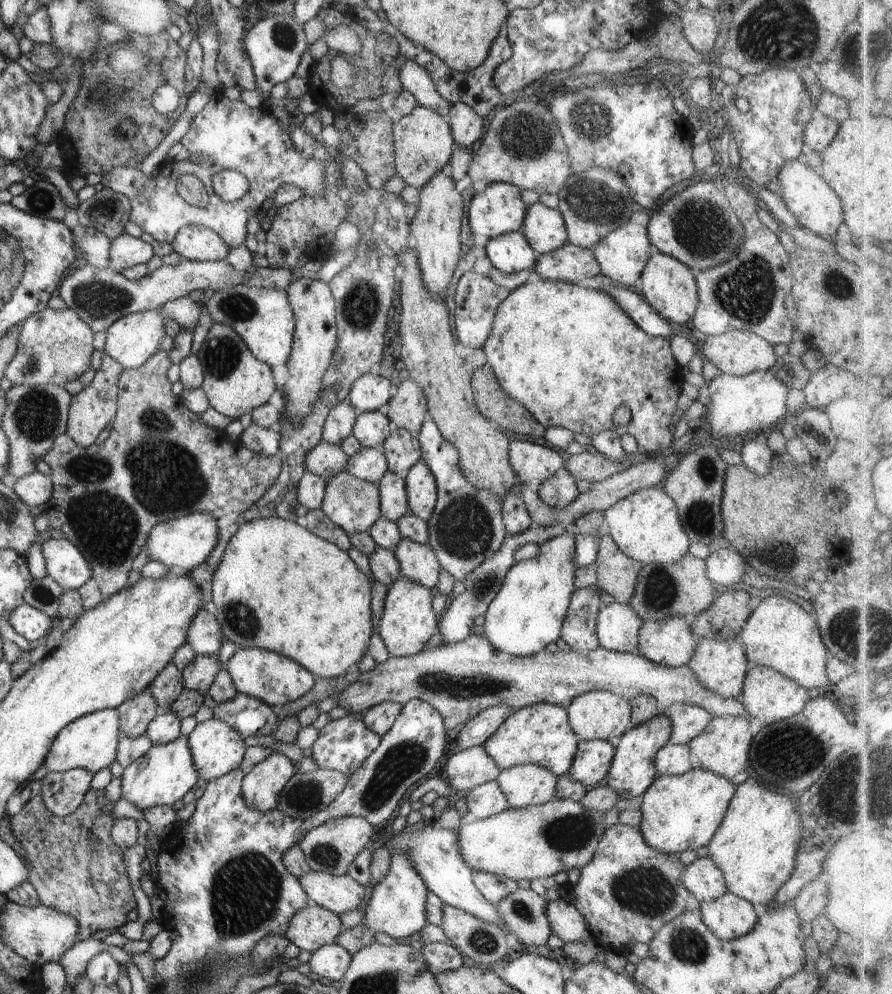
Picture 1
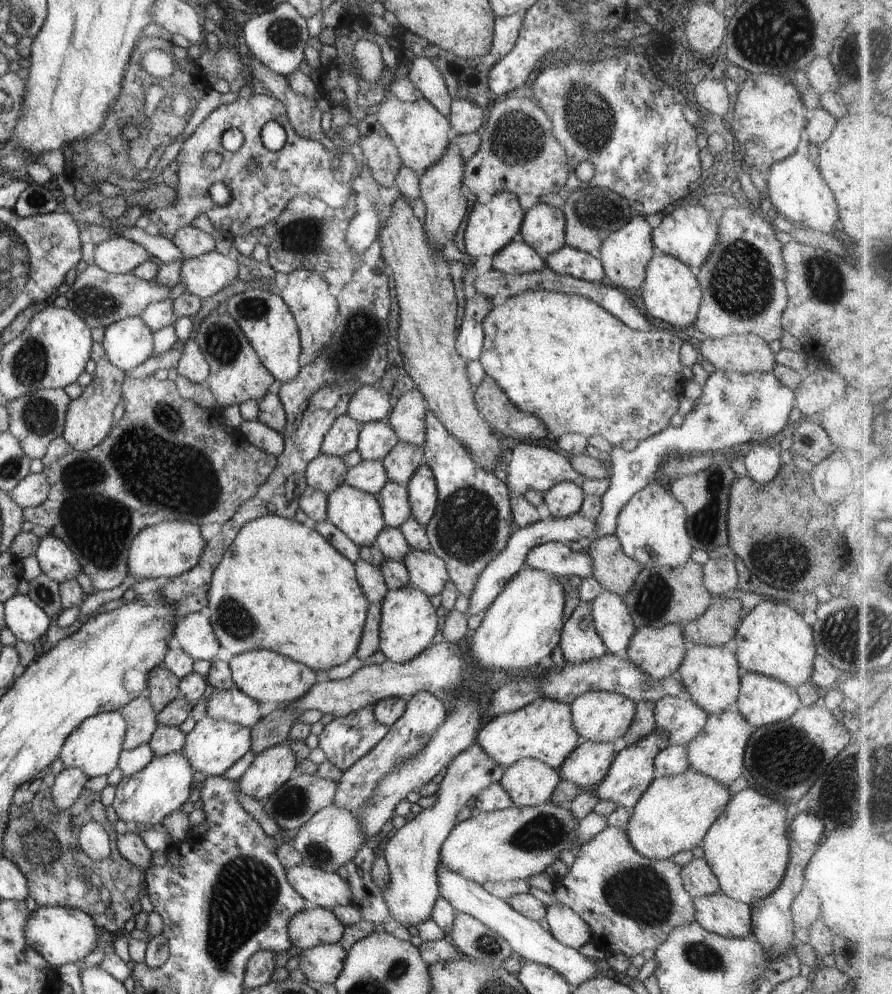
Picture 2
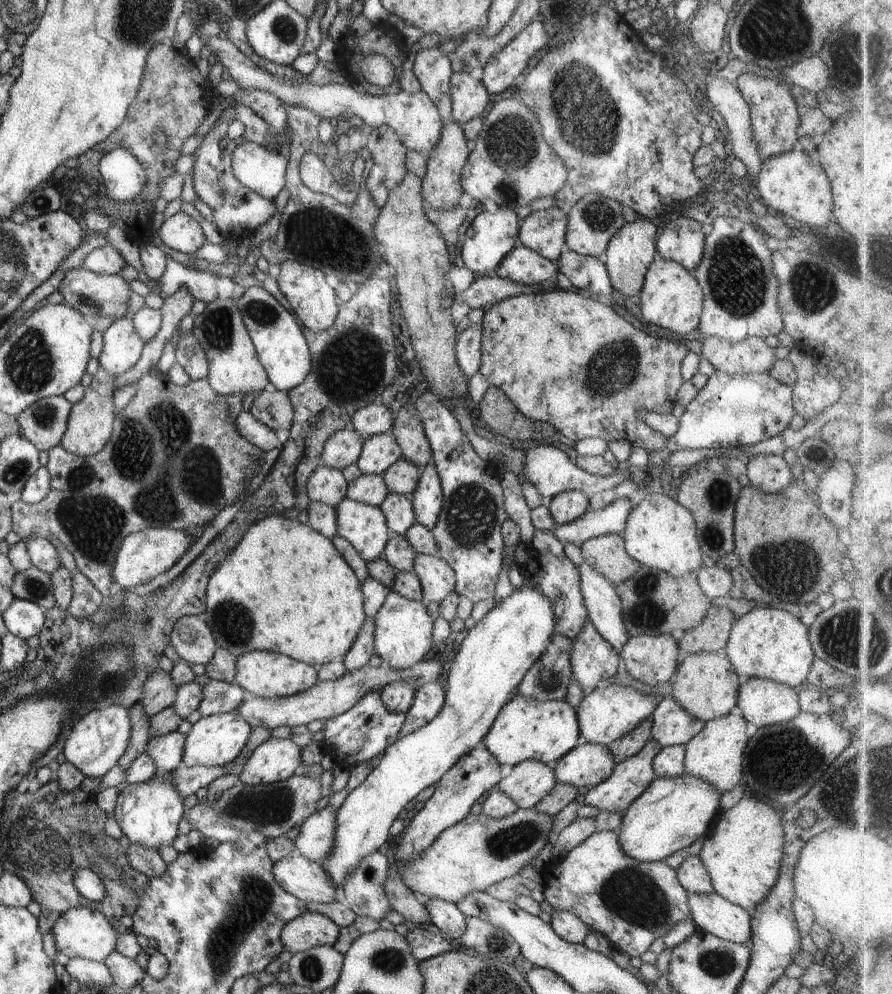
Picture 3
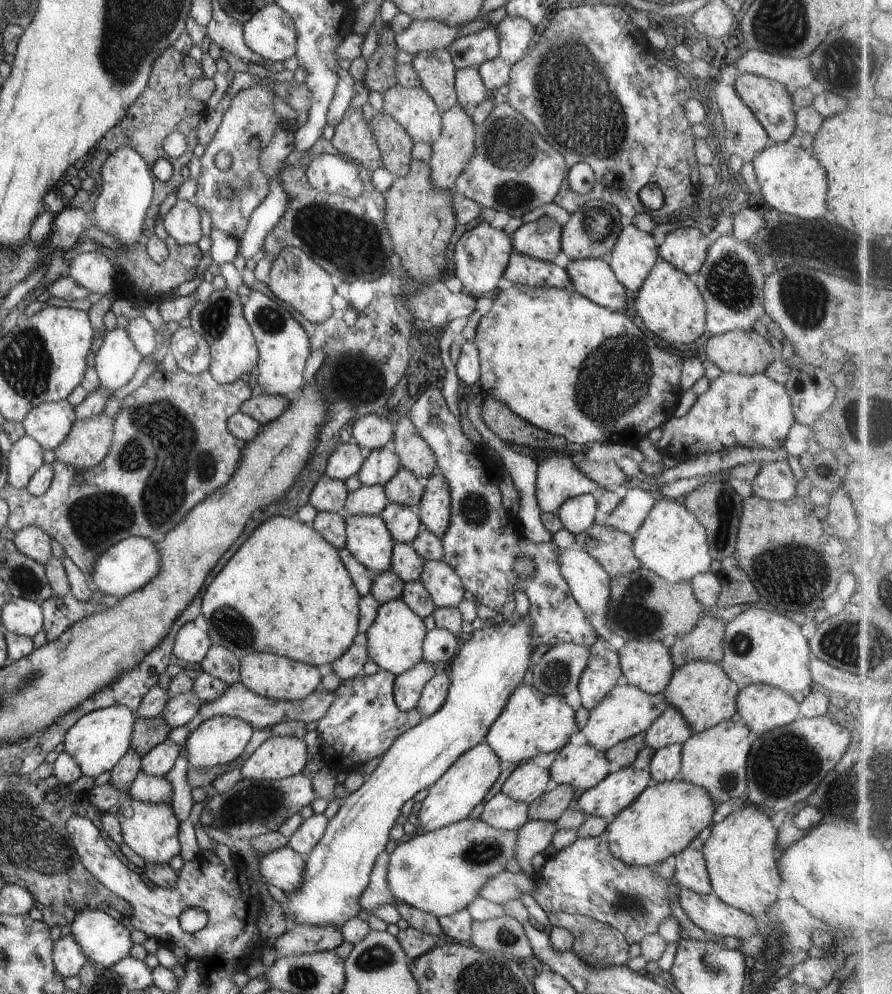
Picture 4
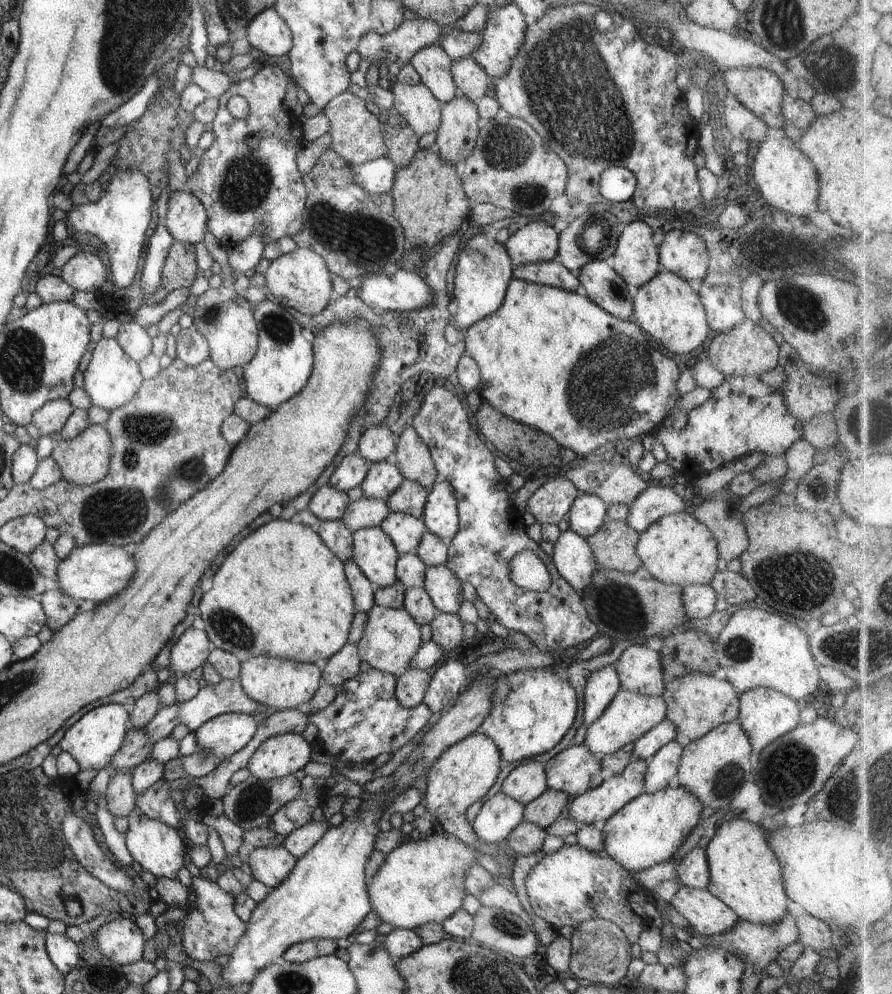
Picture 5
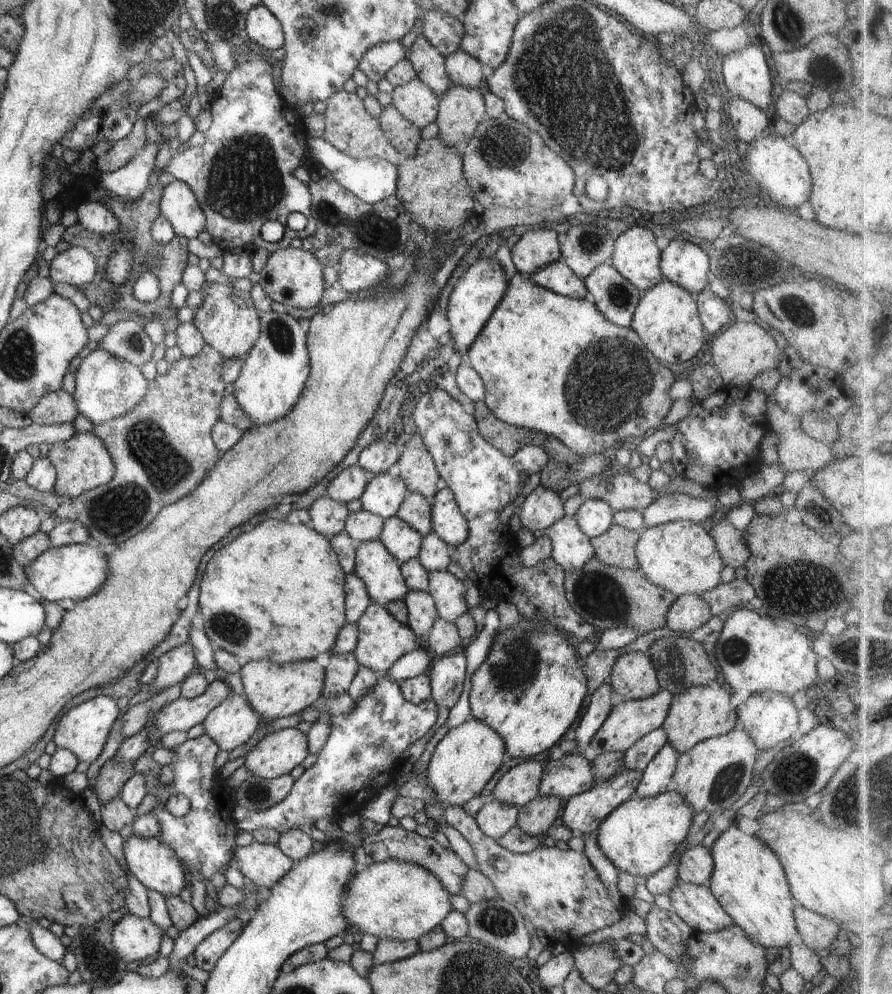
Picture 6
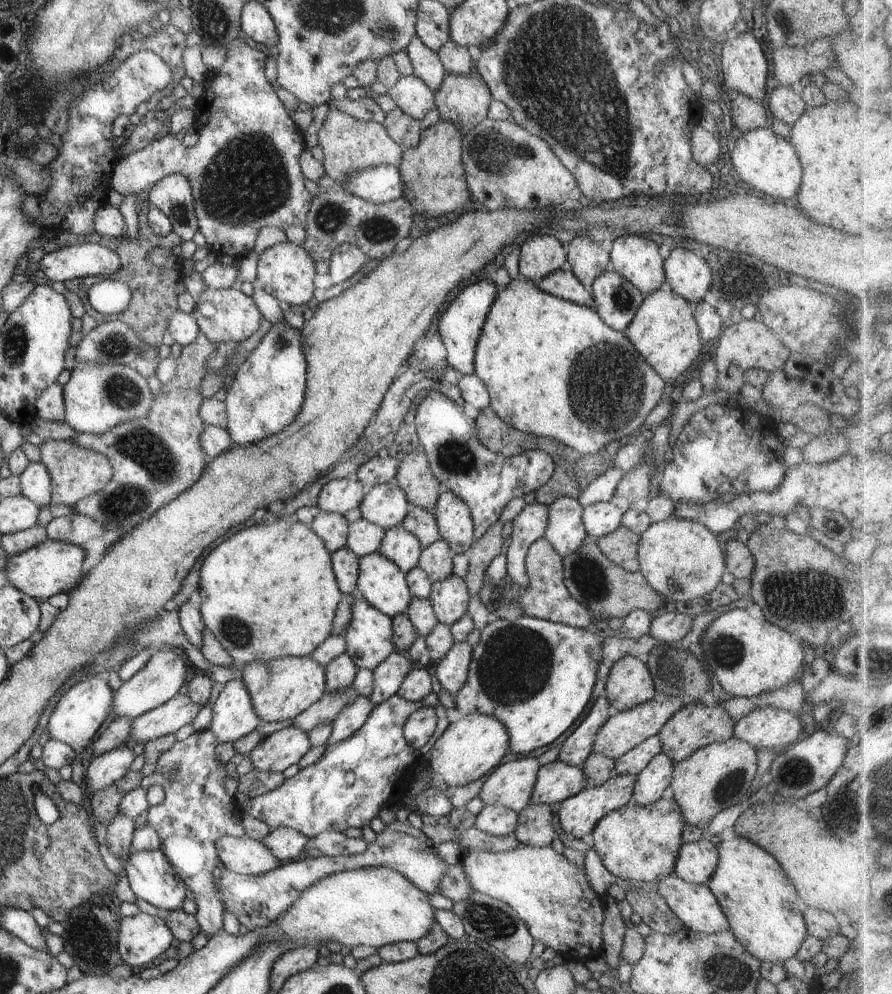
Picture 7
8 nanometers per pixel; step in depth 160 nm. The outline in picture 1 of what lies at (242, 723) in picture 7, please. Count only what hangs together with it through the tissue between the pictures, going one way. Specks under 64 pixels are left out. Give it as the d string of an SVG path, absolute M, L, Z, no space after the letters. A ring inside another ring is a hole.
M212 717L210 720L198 723L196 728L186 737L197 775L206 782L216 780L241 766L244 753L248 748L244 738L238 731L228 726L224 721Z

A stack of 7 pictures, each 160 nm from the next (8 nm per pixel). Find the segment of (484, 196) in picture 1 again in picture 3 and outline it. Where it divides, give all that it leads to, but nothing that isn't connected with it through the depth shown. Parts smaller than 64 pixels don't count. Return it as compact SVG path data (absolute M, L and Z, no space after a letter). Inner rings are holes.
M498 207L495 213L484 210L478 214L464 234L460 250L464 264L478 277L493 274L500 261L518 244L520 221L516 210L510 207Z

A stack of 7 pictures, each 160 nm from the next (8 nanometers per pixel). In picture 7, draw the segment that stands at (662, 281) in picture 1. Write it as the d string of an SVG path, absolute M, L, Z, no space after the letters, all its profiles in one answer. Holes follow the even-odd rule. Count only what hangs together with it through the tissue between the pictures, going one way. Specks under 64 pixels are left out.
M656 289L652 294L645 295L644 302L640 304L635 312L632 322L623 330L629 341L637 348L650 366L665 380L676 380L698 358L702 350L703 340L699 333L699 326L695 319L695 311L690 303L672 290Z

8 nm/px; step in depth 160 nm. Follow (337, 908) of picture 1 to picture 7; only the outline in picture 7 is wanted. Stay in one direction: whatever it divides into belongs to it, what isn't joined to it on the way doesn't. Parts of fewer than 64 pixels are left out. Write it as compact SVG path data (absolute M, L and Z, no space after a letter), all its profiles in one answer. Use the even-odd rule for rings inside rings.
M223 836L216 841L216 846L219 859L225 867L241 875L266 874L280 864L263 842L246 836Z

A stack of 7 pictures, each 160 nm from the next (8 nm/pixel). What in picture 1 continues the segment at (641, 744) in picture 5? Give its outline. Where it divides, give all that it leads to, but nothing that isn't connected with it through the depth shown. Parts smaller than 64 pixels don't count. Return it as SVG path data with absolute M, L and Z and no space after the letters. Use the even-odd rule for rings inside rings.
M676 703L668 705L663 712L672 721L670 743L687 745L710 724L714 718L707 710L694 705Z

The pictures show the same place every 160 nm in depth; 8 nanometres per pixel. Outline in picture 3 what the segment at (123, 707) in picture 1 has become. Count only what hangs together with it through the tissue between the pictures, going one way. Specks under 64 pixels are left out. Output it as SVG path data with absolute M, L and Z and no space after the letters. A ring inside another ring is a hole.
M134 703L128 710L131 720L131 733L127 742L124 754L118 760L118 764L125 770L130 763L142 752L147 750L148 741L151 739L150 717L145 713L144 707L138 703Z

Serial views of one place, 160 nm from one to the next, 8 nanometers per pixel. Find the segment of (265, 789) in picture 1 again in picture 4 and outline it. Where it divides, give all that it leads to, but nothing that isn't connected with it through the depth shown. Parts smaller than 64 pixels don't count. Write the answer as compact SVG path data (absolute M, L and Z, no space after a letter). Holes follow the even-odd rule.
M271 736L243 762L243 779L271 781L302 773L308 752L302 738Z

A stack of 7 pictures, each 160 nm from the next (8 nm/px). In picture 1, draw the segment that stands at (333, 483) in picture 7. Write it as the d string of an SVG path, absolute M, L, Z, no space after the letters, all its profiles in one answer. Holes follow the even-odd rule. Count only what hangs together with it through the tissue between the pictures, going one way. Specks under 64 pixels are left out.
M344 399L339 402L330 409L326 417L322 429L322 440L330 444L340 444L344 438L353 434L353 426L358 415L358 410L350 404L350 401Z

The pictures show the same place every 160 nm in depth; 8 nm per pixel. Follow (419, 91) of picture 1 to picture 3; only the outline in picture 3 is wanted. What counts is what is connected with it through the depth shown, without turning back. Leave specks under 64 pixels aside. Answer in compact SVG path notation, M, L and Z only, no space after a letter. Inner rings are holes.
M418 48L411 71L420 81L421 90L438 108L440 116L449 120L453 103L450 85L454 73L450 59L439 49Z

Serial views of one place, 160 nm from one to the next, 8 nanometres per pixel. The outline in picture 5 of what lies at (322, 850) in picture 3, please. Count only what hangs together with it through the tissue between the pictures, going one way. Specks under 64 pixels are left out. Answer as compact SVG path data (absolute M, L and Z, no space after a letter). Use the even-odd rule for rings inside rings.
M310 819L285 837L282 845L290 854L293 854L296 858L300 858L324 836L324 833L329 828L330 826L326 820L313 821Z

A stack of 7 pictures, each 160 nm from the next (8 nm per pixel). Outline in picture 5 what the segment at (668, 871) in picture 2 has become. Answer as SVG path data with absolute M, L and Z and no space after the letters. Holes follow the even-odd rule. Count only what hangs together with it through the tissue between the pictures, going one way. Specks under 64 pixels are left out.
M577 842L575 845L565 844L558 851L546 855L539 864L532 868L525 880L525 887L532 901L533 914L544 918L558 932L562 926L574 928L585 920L606 919L617 924L624 931L630 944L634 945L646 927L644 918L634 910L634 906L636 906L636 902L648 902L648 894L644 895L645 890L635 879L635 874L610 858L606 852L597 853L588 850Z

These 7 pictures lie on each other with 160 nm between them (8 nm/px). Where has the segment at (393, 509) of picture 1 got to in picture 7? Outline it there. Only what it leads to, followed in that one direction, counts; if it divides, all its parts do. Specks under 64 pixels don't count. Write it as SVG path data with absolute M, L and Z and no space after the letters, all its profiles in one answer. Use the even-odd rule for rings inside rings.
M400 524L385 531L378 551L392 560L402 572L407 573L418 564L421 549L422 546L416 536Z

